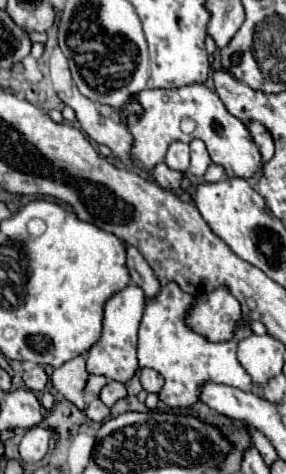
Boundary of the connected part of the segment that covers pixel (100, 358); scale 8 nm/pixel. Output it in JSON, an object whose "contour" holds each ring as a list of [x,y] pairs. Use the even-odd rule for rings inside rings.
{"contour":[[[129,284],[123,290],[115,292],[107,302],[105,302],[105,314],[103,314],[103,332],[101,338],[91,346],[89,356],[87,356],[87,372],[89,374],[103,374],[111,380],[127,382],[135,370],[139,368],[137,364],[137,330],[139,322],[143,316],[145,308],[145,294],[139,286]]]}

